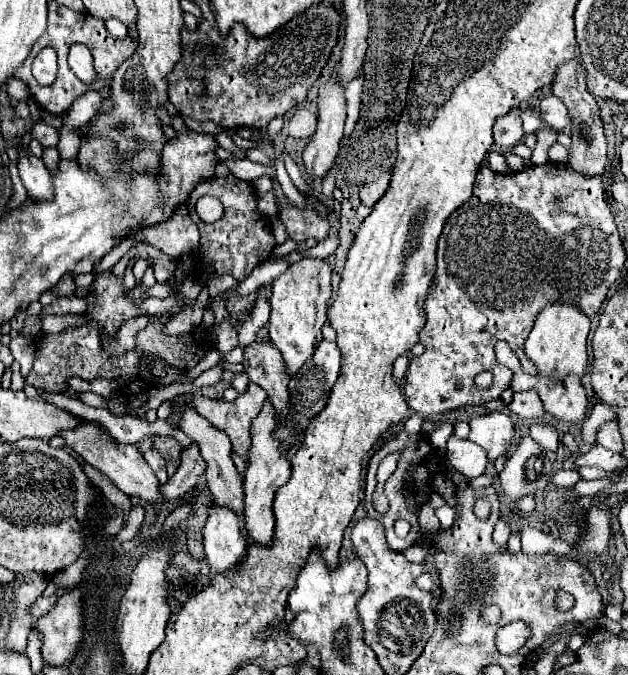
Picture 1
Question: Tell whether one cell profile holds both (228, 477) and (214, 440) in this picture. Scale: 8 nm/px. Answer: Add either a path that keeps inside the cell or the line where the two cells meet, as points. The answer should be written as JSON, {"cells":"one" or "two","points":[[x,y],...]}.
{"cells":"one","points":[[222,459]]}

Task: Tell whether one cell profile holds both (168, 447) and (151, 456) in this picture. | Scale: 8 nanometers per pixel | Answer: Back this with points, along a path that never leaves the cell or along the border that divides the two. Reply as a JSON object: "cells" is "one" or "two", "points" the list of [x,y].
{"cells":"two","points":[[151,449],[156,449],[166,459],[167,475],[169,477]]}

